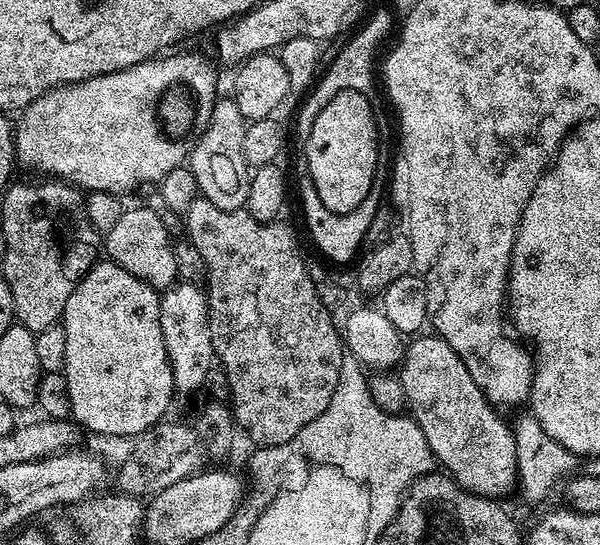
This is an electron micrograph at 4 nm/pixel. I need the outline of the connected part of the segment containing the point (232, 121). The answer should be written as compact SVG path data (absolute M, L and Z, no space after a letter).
M218 98L213 107L213 119L198 134L187 160L192 171L200 198L211 201L218 209L242 210L249 202L251 168L244 157L244 135L247 121L239 113L236 98Z

